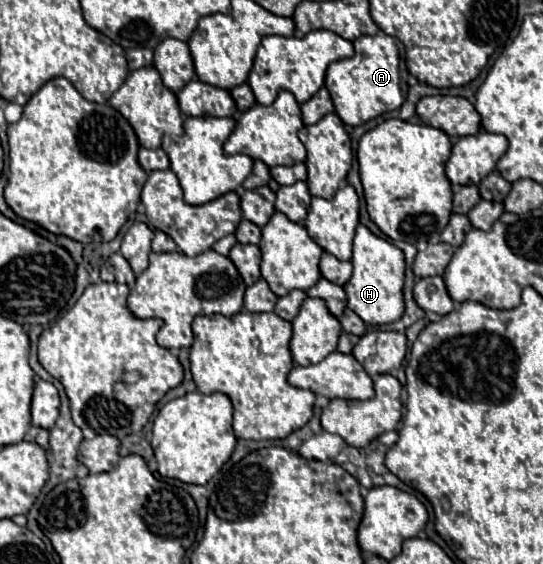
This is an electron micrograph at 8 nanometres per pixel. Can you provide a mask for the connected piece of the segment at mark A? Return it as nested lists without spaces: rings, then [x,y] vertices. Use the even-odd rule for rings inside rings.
[[[379,31],[373,37],[361,37],[353,41],[355,55],[341,59],[329,65],[325,87],[331,93],[335,103],[335,113],[343,119],[345,125],[357,127],[369,119],[379,117],[381,113],[395,111],[403,105],[407,97],[407,79],[409,72],[404,61],[405,51],[400,41]]]

